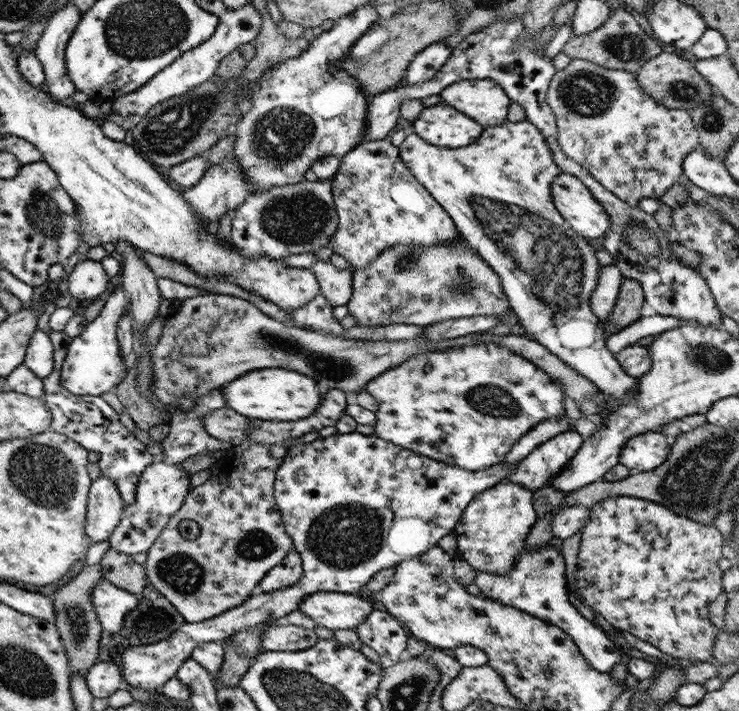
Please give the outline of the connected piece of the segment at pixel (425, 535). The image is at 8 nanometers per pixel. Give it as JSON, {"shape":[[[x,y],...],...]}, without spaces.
{"shape":[[[352,432],[349,434],[334,434],[333,436],[317,437],[311,442],[297,444],[289,446],[286,449],[286,453],[282,458],[282,462],[277,467],[274,472],[274,483],[273,483],[273,497],[275,505],[277,506],[277,511],[281,516],[281,523],[283,524],[284,532],[287,533],[288,538],[292,542],[292,549],[295,553],[299,555],[300,562],[302,565],[302,575],[301,578],[291,586],[283,588],[277,591],[271,592],[258,592],[251,594],[246,598],[245,602],[230,608],[226,612],[219,614],[218,616],[209,618],[208,620],[195,623],[184,623],[179,626],[171,635],[167,636],[159,642],[154,642],[153,644],[131,646],[127,650],[123,651],[123,656],[119,658],[120,661],[120,674],[122,675],[123,685],[129,684],[133,688],[141,688],[145,691],[154,691],[160,686],[163,686],[171,677],[175,676],[177,669],[183,664],[184,660],[190,658],[192,649],[195,648],[199,643],[202,642],[222,642],[224,638],[233,635],[239,631],[245,631],[247,629],[253,629],[265,621],[278,621],[285,614],[297,610],[297,605],[299,604],[300,598],[306,596],[307,593],[314,592],[332,592],[332,593],[343,593],[343,594],[356,594],[366,582],[381,569],[394,568],[399,562],[417,557],[419,554],[424,554],[429,548],[436,546],[437,542],[445,534],[452,533],[455,527],[455,522],[458,522],[463,510],[465,510],[466,505],[471,501],[477,494],[483,492],[483,490],[488,490],[491,486],[496,485],[499,481],[503,481],[505,477],[509,475],[516,468],[517,463],[497,463],[491,465],[489,468],[481,469],[478,471],[468,471],[460,469],[459,467],[449,466],[447,463],[436,461],[435,459],[427,458],[426,456],[420,454],[413,454],[410,450],[405,450],[403,447],[395,446],[391,444],[391,441],[383,440],[379,438],[374,433],[365,435],[361,433]]]}

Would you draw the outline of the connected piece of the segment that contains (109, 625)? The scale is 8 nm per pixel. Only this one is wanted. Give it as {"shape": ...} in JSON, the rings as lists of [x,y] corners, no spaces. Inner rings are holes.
{"shape":[[[101,581],[90,590],[90,601],[101,628],[119,632],[128,612],[136,607],[138,597],[121,590],[110,582]]]}

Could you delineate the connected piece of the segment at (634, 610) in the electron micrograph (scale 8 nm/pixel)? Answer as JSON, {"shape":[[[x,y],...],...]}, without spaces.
{"shape":[[[613,496],[589,508],[589,521],[580,537],[575,572],[577,590],[593,610],[615,630],[628,632],[673,658],[692,663],[711,659],[718,632],[707,618],[708,604],[723,591],[722,572],[717,567],[723,543],[719,531],[647,500]]]}

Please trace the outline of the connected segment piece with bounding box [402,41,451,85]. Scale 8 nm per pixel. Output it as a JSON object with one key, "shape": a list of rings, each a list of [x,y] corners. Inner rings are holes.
{"shape":[[[437,42],[423,48],[411,58],[402,81],[406,85],[421,85],[431,79],[449,58],[451,49],[445,42]]]}

